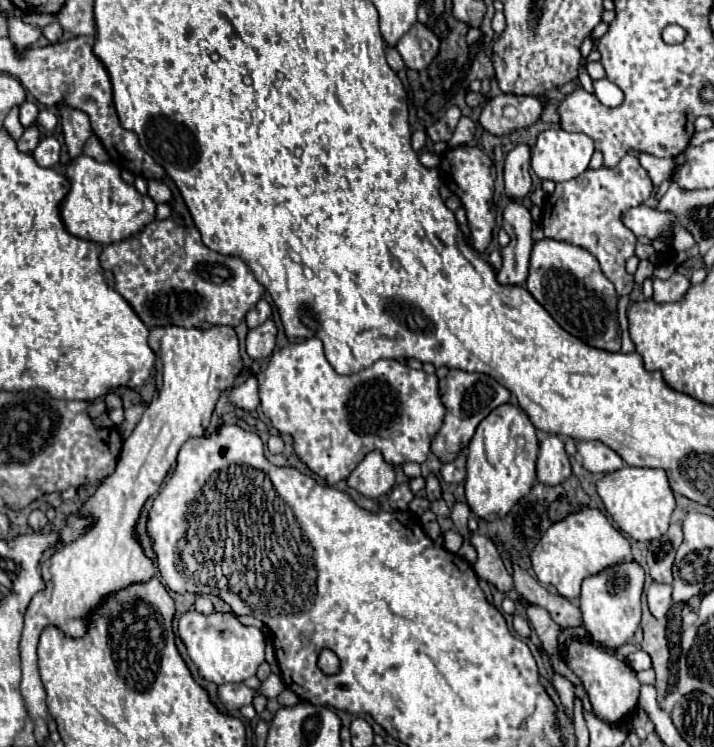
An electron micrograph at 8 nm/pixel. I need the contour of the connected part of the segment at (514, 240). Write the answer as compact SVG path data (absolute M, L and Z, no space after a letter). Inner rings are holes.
M508 199L502 213L502 227L510 235L510 243L502 247L502 269L498 273L498 281L502 285L524 285L534 239L530 233L530 211L520 199Z

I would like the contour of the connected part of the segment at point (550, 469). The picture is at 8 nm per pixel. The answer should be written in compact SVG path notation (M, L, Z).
M546 435L540 441L536 471L538 471L538 481L546 485L558 485L572 473L564 441L558 435Z

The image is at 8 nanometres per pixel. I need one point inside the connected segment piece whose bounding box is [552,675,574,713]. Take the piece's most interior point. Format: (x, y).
(563, 686)

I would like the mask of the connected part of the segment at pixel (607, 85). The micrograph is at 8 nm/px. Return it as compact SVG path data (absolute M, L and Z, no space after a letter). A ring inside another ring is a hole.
M600 79L600 81L594 81L594 93L598 97L598 101L602 105L608 105L608 107L616 107L623 102L624 94L618 85L614 85L612 81L608 79Z

